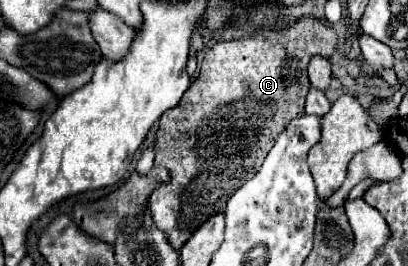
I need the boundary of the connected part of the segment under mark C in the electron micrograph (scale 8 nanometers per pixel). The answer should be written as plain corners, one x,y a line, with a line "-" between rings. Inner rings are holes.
301,16
281,28
259,30
239,40
217,42
205,52
199,78
193,80
181,102
159,118
155,140
155,164
165,166
171,180
165,186
157,186
149,196
149,210
175,250
179,250
191,232
209,216
225,210
227,198
263,164
263,158
269,154
275,138
287,128
287,122
305,112
305,96
309,92
307,64
317,54
331,56
335,46
337,34
331,26
317,18

